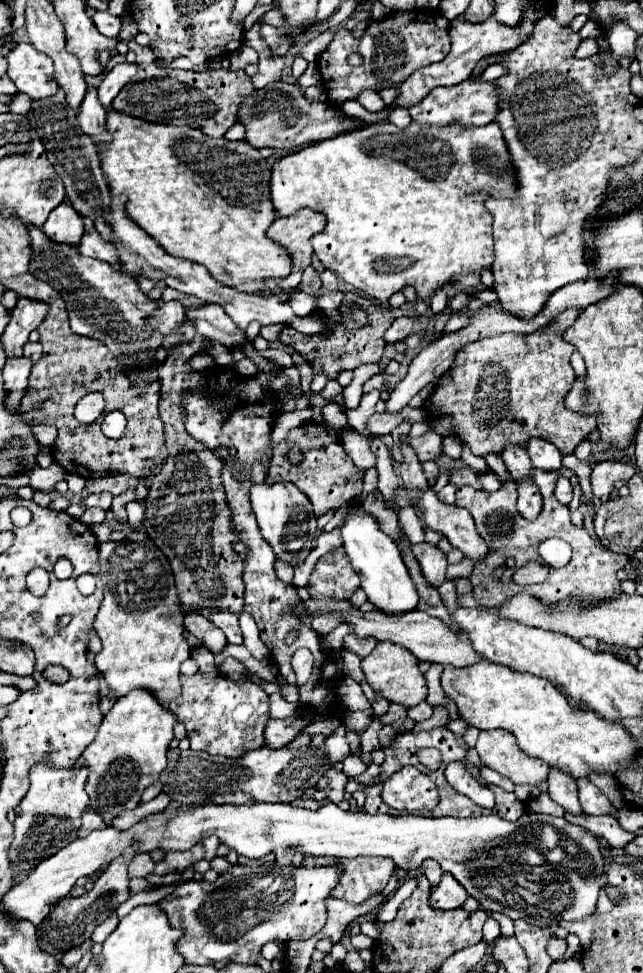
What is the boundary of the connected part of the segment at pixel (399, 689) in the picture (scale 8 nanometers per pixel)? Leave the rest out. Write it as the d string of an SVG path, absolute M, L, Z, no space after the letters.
M390 641L378 643L376 649L368 657L362 659L362 671L366 675L368 685L378 695L388 699L390 703L400 703L404 707L414 707L420 701L424 701L426 695L428 695L426 679L418 669L418 659L408 649L402 649L396 643L390 643Z

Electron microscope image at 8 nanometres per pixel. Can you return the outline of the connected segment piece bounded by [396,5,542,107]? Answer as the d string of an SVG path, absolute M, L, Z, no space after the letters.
M526 5L524 13L522 13L522 21L516 27L508 27L502 25L494 19L494 15L490 15L486 21L482 23L468 23L468 21L450 21L450 39L452 39L452 51L446 55L444 61L436 63L436 65L428 65L426 69L418 69L416 73L412 73L400 87L400 95L396 99L396 107L410 107L416 105L418 101L422 101L434 87L442 87L442 85L458 85L462 81L466 81L476 63L488 55L496 55L496 53L506 53L516 49L518 45L522 45L526 41L526 37L530 37L530 33L534 31L534 21L542 19L542 13L538 9L538 5Z

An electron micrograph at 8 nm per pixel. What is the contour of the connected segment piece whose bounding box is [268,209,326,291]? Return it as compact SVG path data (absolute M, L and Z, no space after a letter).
M300 209L296 213L292 213L290 217L278 217L270 225L268 237L272 241L280 241L294 257L292 273L280 281L282 289L292 291L300 285L302 271L310 265L310 259L314 253L310 239L316 233L322 233L324 227L326 227L326 217L314 209Z

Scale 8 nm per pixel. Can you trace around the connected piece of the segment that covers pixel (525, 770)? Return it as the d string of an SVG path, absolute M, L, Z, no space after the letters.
M480 731L476 751L484 765L512 779L516 785L540 785L548 779L548 765L526 755L510 731Z

